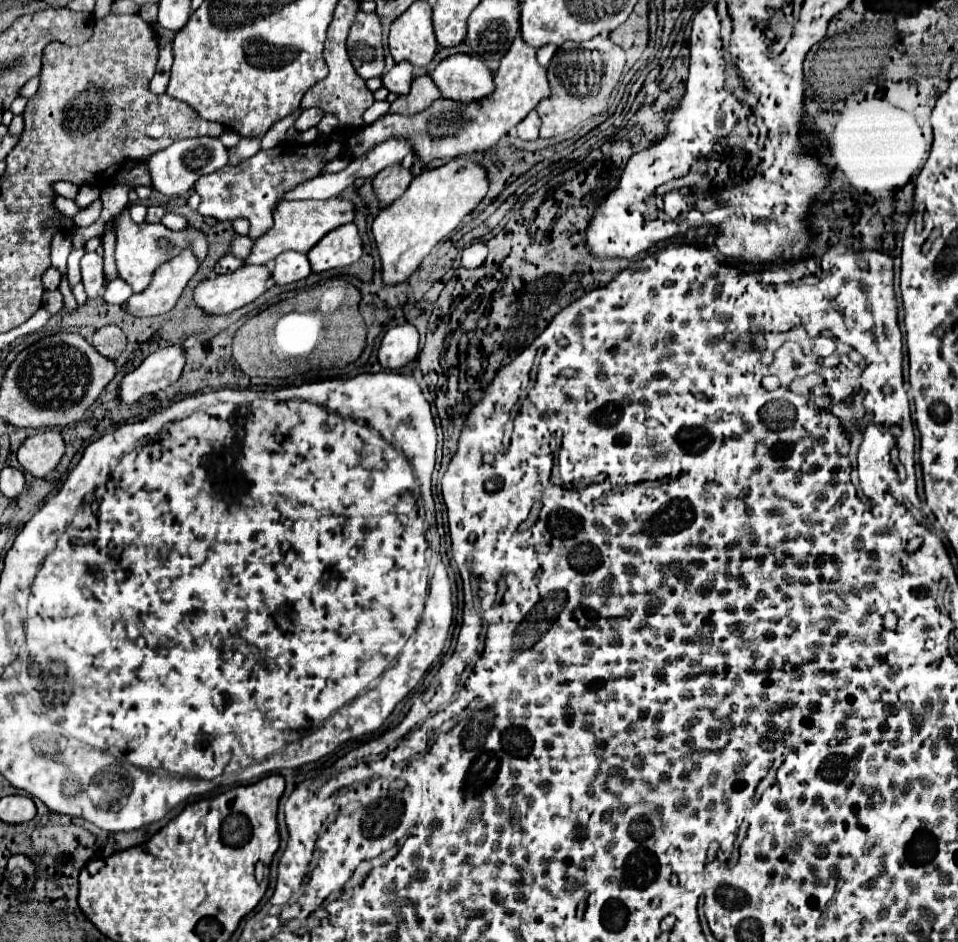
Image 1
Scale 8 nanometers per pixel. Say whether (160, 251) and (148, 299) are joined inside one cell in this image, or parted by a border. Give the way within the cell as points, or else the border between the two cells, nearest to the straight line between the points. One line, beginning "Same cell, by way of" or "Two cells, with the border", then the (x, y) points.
Two cells, with the border (134, 293), (144, 291), (150, 284), (150, 281), (152, 281), (154, 271), (162, 263), (172, 259), (175, 254), (188, 247)

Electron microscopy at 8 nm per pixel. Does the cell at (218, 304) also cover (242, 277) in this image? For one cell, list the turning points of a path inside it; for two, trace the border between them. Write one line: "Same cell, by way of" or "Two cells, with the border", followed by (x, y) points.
Same cell, by way of (227, 293)

